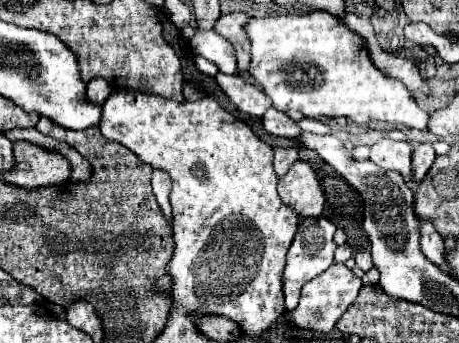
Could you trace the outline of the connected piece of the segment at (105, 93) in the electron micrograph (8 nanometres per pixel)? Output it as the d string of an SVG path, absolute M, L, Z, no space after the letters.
M101 77L95 81L89 81L89 85L87 85L87 97L95 105L101 105L109 97L109 93L111 93L111 85Z

